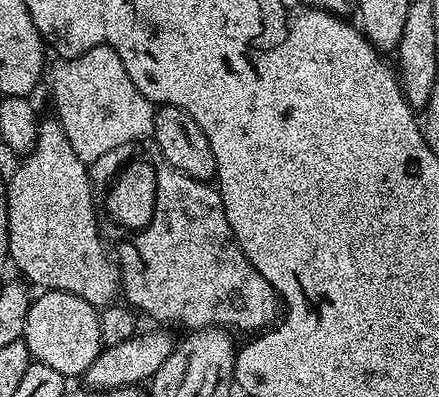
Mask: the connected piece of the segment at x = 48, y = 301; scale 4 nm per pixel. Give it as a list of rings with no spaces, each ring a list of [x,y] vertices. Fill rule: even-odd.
[[[41,291],[33,299],[30,314],[26,314],[26,330],[24,345],[28,347],[28,355],[37,364],[50,366],[50,370],[58,370],[66,378],[83,377],[84,371],[92,365],[102,351],[100,342],[100,313],[90,302],[78,298],[69,292]]]

